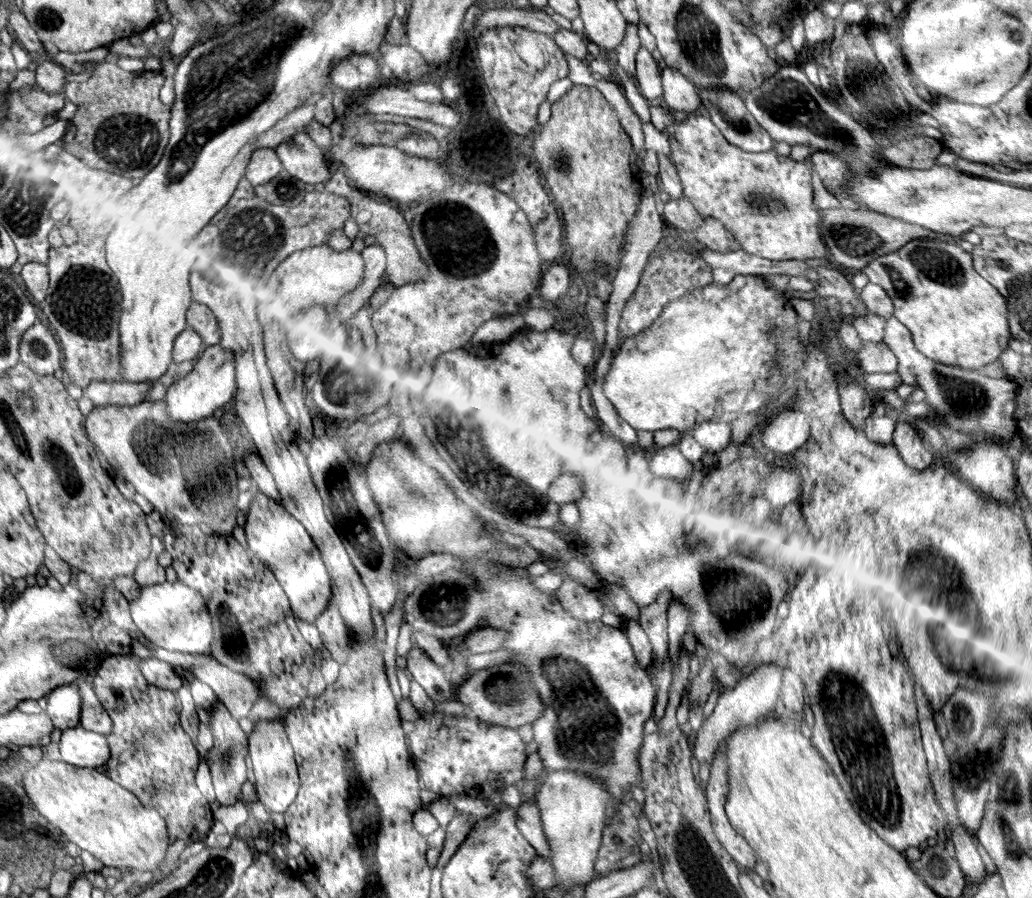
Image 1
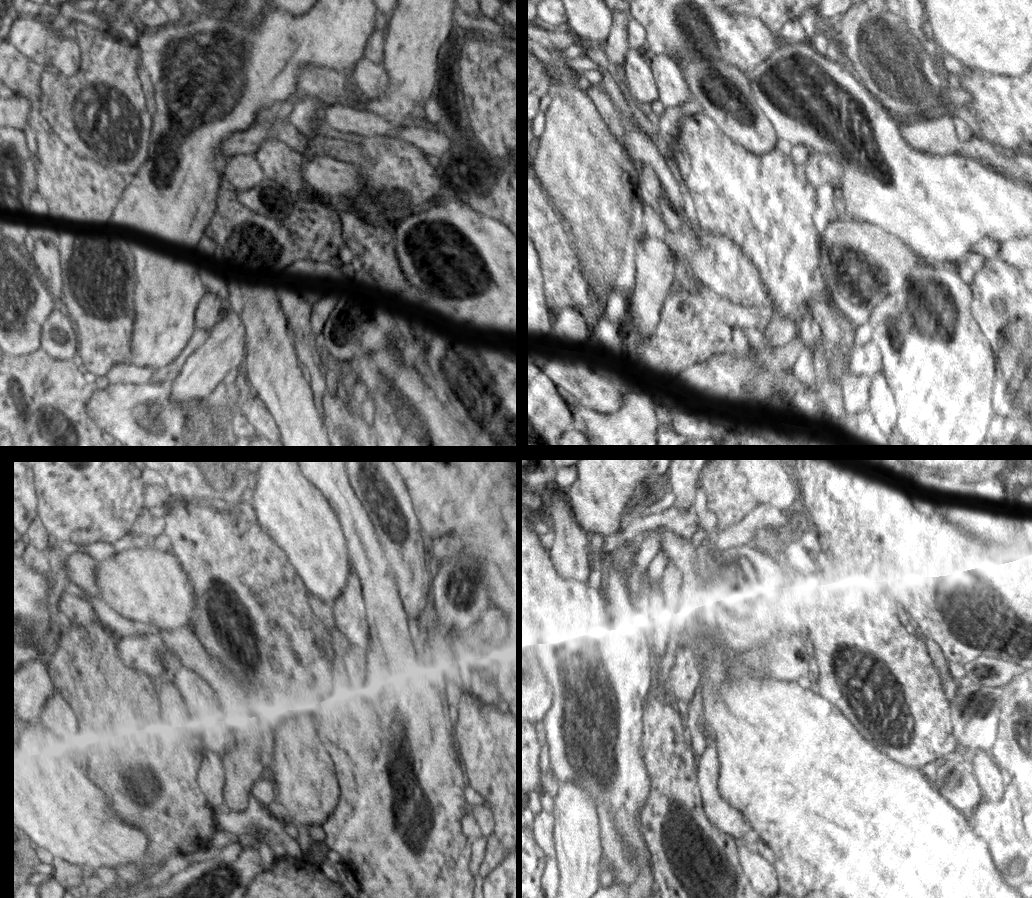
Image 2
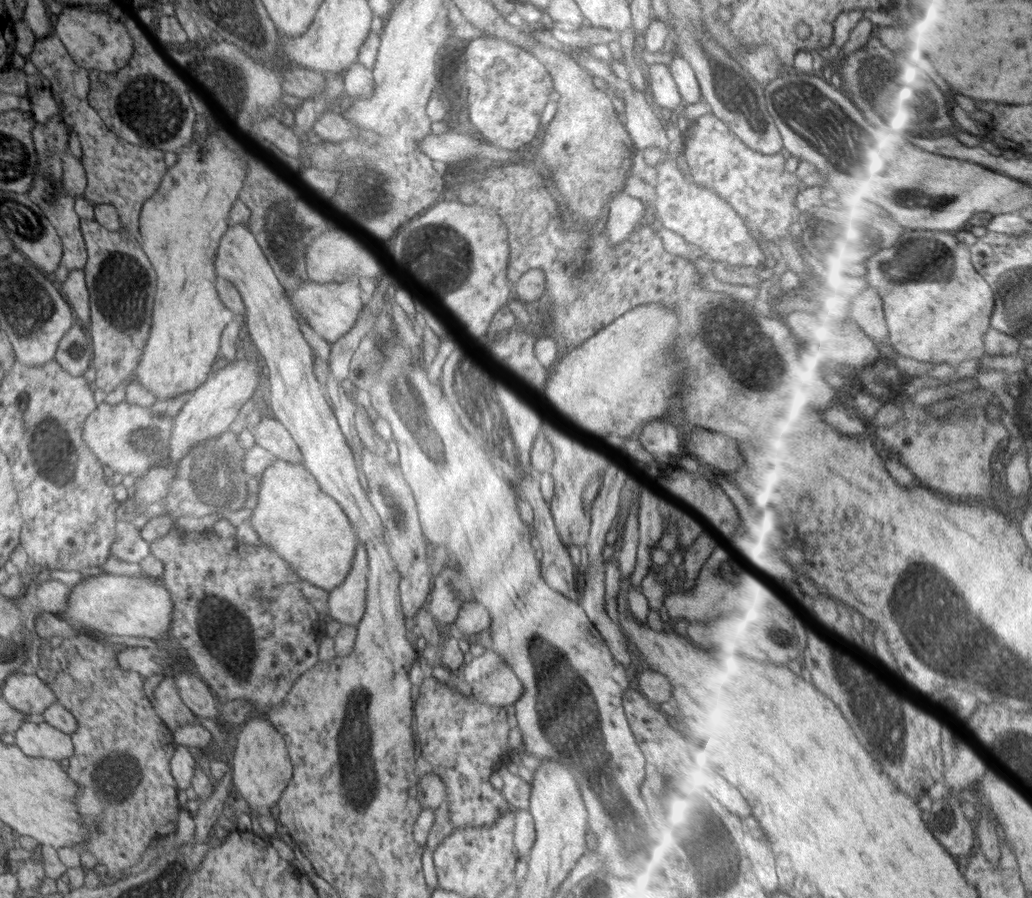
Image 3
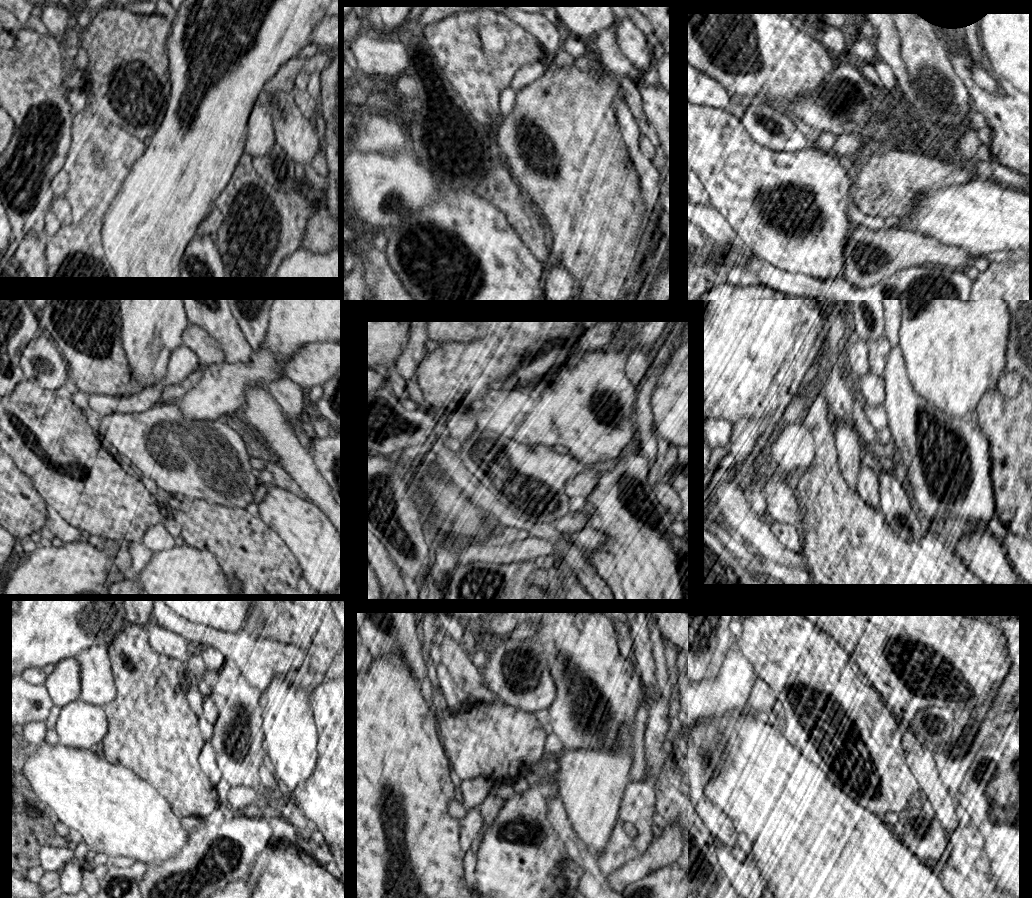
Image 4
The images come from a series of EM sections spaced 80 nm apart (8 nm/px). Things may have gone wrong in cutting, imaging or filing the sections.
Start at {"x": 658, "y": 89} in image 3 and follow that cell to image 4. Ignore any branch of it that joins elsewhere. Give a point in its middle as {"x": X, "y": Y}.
{"x": 632, "y": 42}

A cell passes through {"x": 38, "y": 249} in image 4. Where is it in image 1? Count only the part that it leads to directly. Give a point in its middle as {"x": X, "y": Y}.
{"x": 34, "y": 273}

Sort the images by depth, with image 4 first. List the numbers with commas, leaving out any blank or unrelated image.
4, 1, 2, 3

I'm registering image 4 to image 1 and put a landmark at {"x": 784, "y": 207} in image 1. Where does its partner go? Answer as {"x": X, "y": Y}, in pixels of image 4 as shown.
{"x": 805, "y": 212}

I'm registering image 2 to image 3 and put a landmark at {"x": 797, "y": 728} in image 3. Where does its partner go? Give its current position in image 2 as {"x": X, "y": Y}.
{"x": 799, "y": 732}

